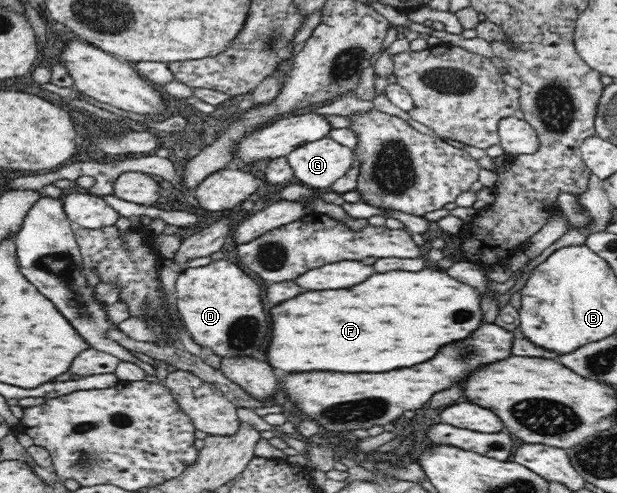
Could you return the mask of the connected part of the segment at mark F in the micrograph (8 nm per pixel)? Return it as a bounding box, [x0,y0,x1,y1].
[267,269,485,373]

